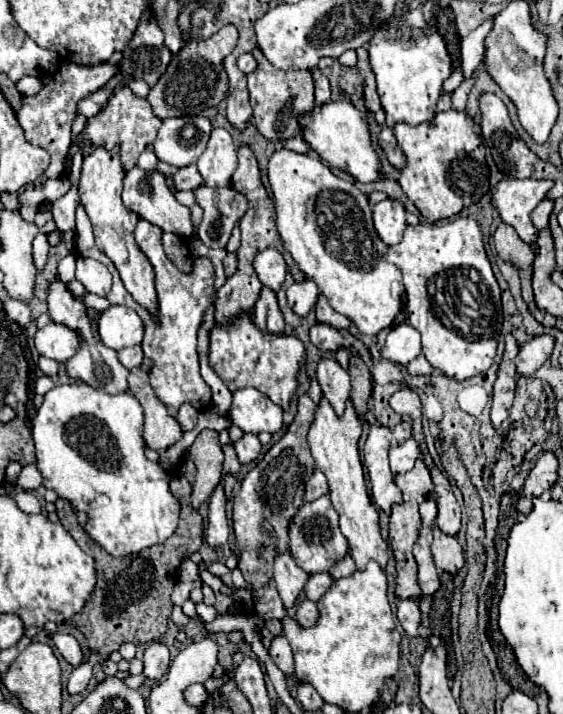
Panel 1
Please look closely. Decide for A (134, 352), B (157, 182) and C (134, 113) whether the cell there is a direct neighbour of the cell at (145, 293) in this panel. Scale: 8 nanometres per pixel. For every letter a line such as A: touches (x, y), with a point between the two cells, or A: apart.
A: apart
B: touches (122, 199)
C: touches (110, 149)

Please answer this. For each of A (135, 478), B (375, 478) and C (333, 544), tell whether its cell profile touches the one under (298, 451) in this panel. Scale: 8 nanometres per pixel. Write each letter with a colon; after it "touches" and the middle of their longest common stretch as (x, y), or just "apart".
A: apart
B: apart
C: touches (288, 525)

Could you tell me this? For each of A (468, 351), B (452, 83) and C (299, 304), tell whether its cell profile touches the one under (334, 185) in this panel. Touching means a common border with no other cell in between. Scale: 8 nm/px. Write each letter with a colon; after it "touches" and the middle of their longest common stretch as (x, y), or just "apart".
A: touches (402, 284)
B: apart
C: touches (314, 284)

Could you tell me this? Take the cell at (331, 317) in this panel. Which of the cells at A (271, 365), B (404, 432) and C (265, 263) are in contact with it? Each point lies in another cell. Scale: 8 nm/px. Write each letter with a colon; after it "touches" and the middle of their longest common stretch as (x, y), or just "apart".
A: apart
B: apart
C: apart

